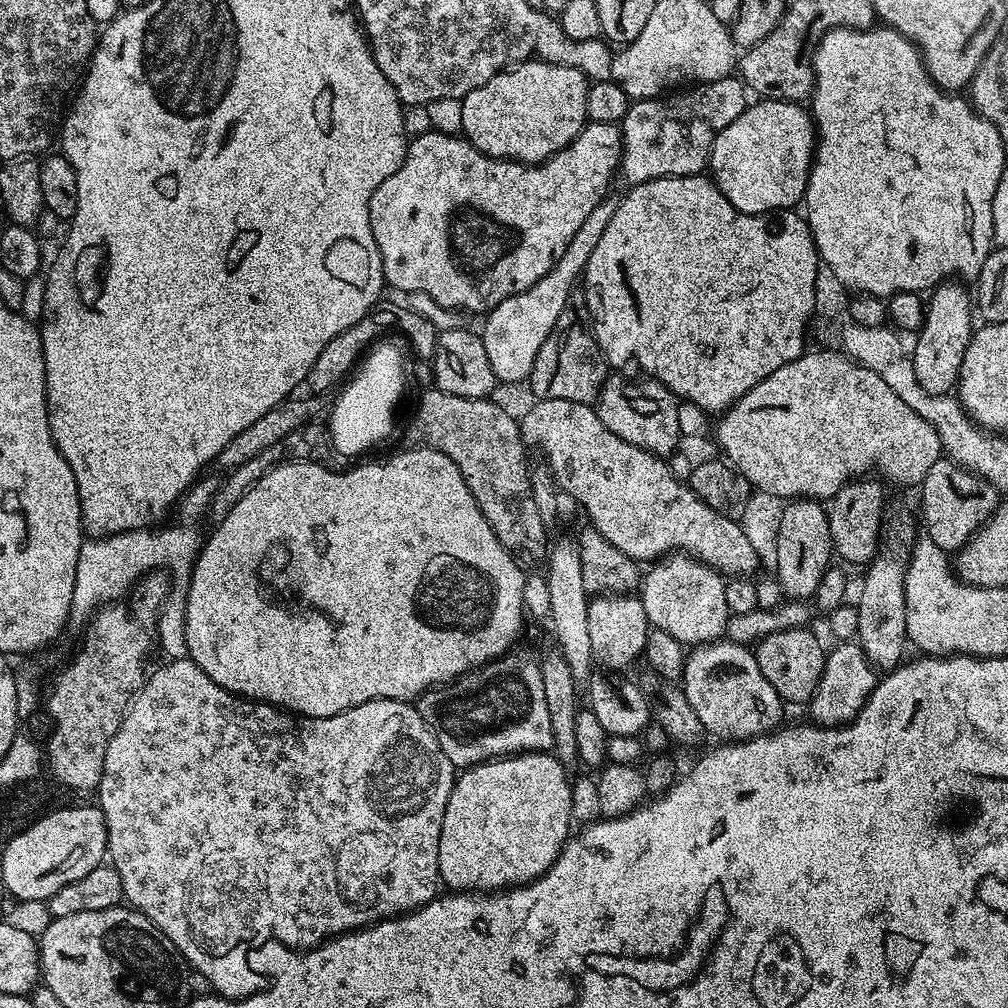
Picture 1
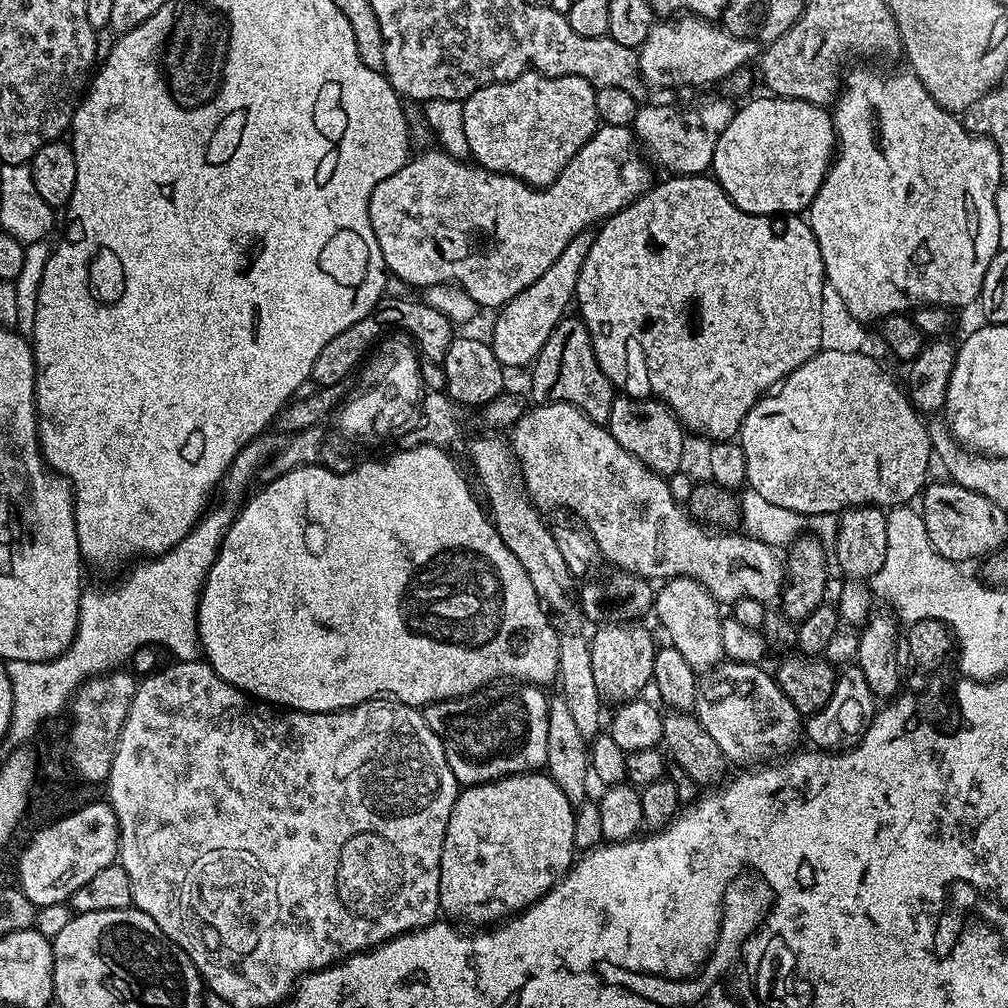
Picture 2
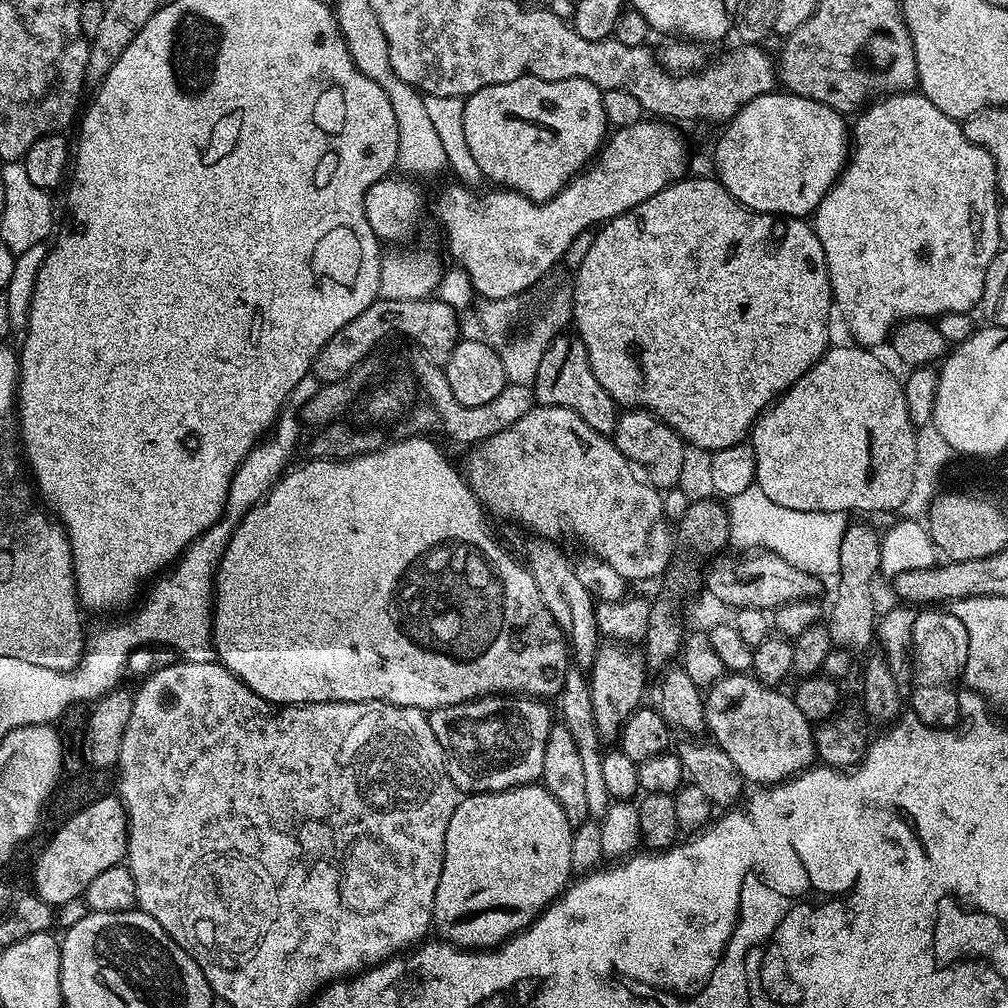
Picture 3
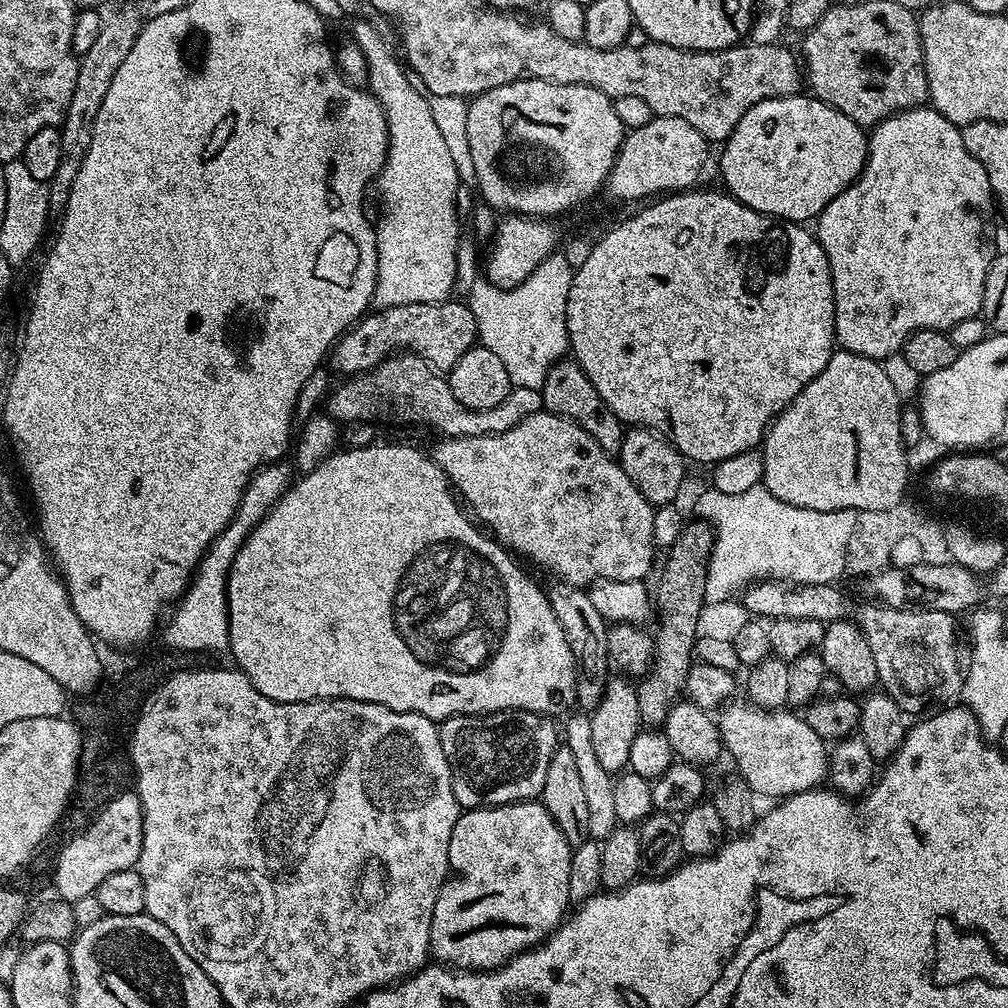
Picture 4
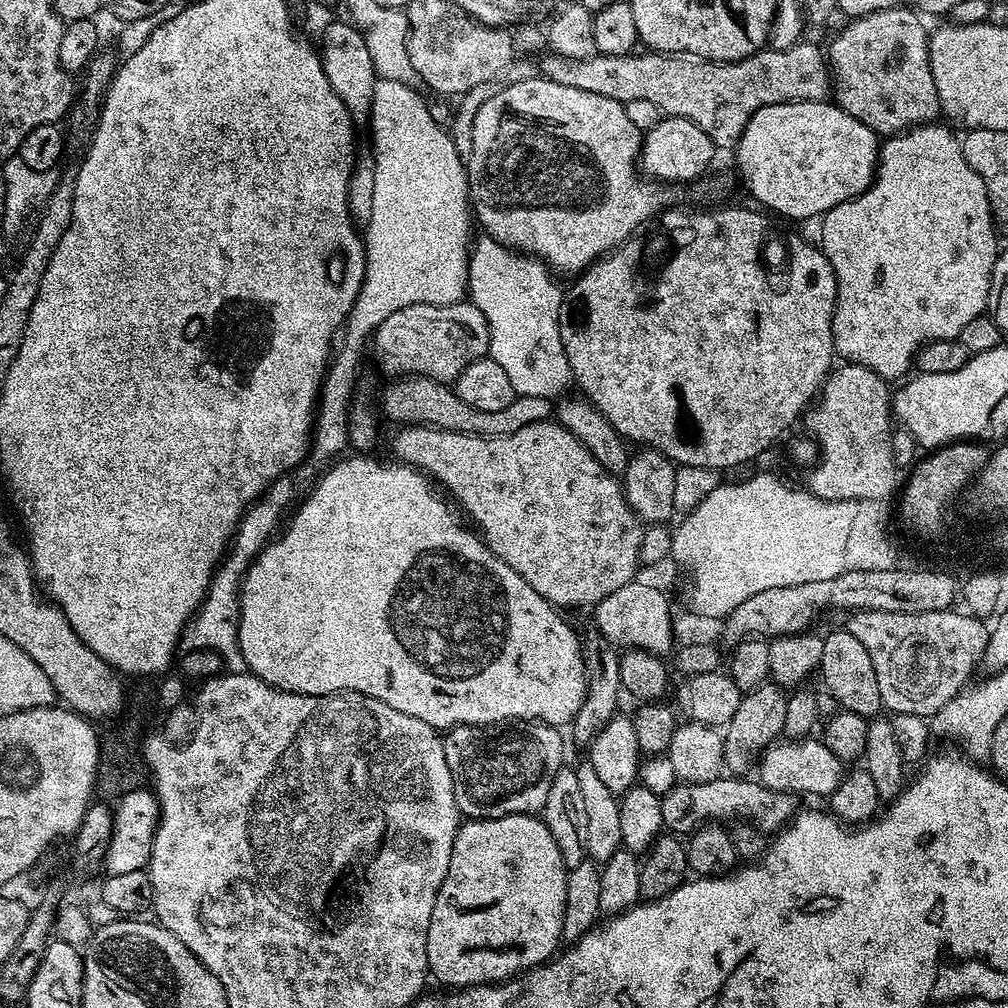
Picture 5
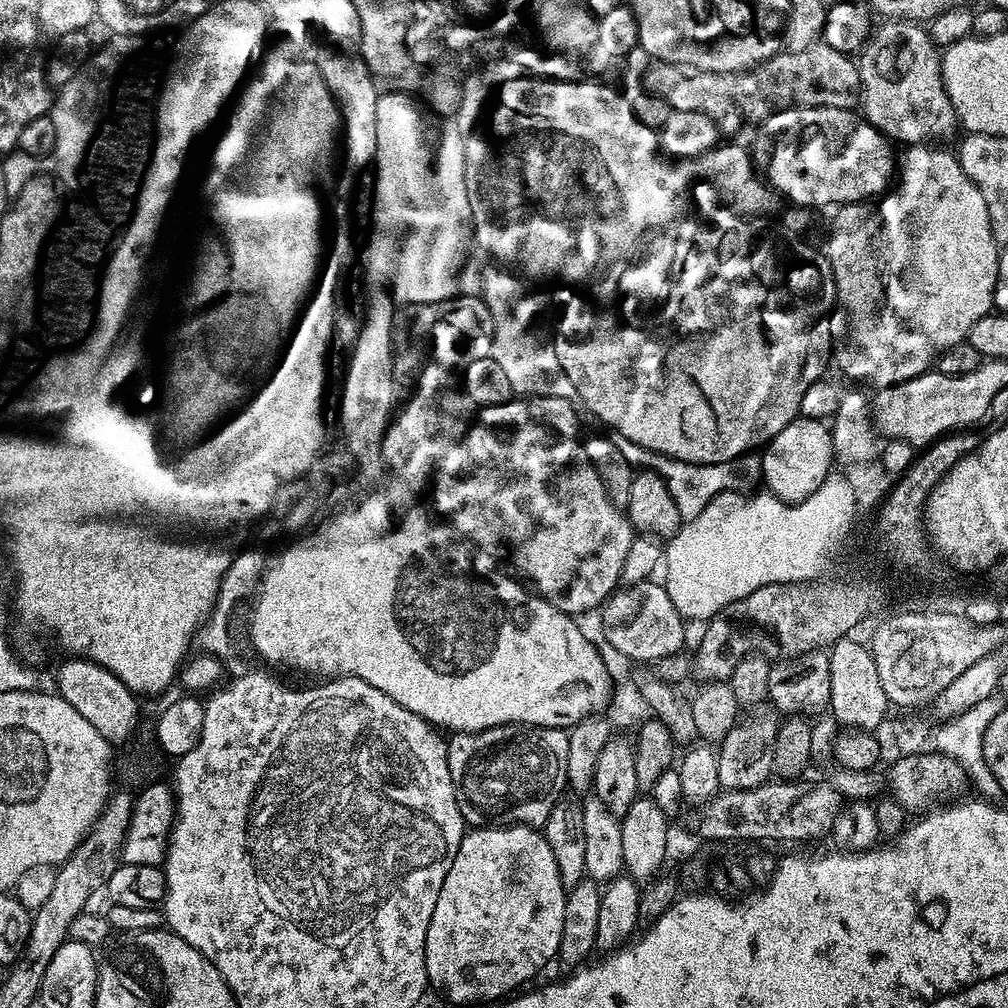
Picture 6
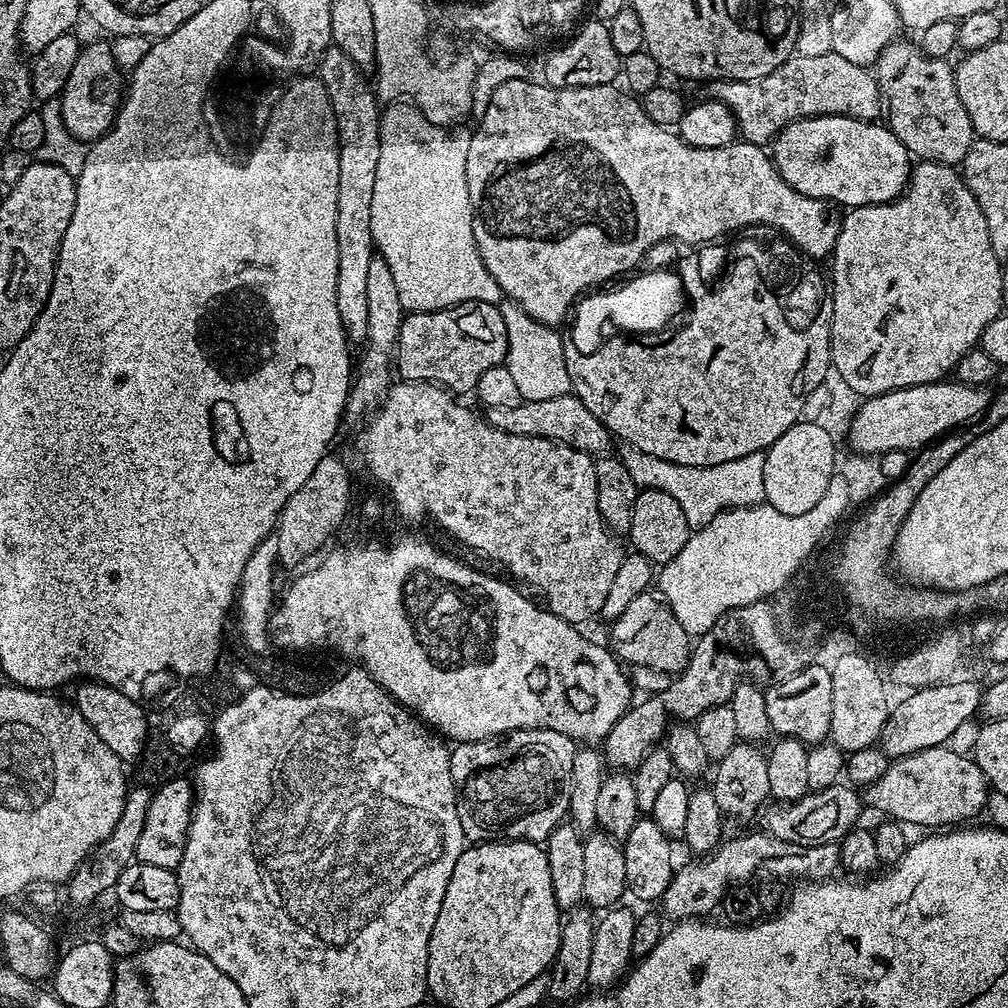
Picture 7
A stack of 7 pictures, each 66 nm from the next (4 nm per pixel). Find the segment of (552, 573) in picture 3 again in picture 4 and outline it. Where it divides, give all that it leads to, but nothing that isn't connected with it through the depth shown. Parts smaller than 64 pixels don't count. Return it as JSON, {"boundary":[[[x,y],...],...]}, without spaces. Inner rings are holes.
{"boundary":[[[553,583],[553,587],[547,591],[551,609],[558,618],[559,625],[566,634],[566,640],[570,645],[571,653],[574,654],[575,676],[575,703],[581,709],[591,710],[598,706],[600,695],[604,692],[604,686],[610,679],[610,661],[608,658],[608,630],[609,621],[598,614],[598,606],[590,602],[587,591],[576,588],[572,584]],[[581,704],[581,705],[580,705]]]}

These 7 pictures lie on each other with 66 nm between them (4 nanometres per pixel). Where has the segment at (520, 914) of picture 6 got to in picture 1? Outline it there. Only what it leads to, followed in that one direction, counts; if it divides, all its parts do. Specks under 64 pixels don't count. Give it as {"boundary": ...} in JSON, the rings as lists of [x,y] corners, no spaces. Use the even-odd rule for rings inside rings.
{"boundary":[[[545,750],[542,752],[518,752],[510,756],[488,760],[484,764],[475,764],[473,768],[463,769],[457,775],[456,784],[452,787],[452,793],[446,802],[446,814],[442,814],[442,838],[438,838],[438,870],[440,871],[441,881],[445,885],[448,883],[447,887],[452,890],[487,894],[531,884],[543,872],[548,872],[569,839],[570,831],[568,832],[568,827],[573,827],[574,824],[572,811],[570,810],[572,785],[570,776],[564,773],[563,767],[565,768],[565,765],[551,751]]]}

